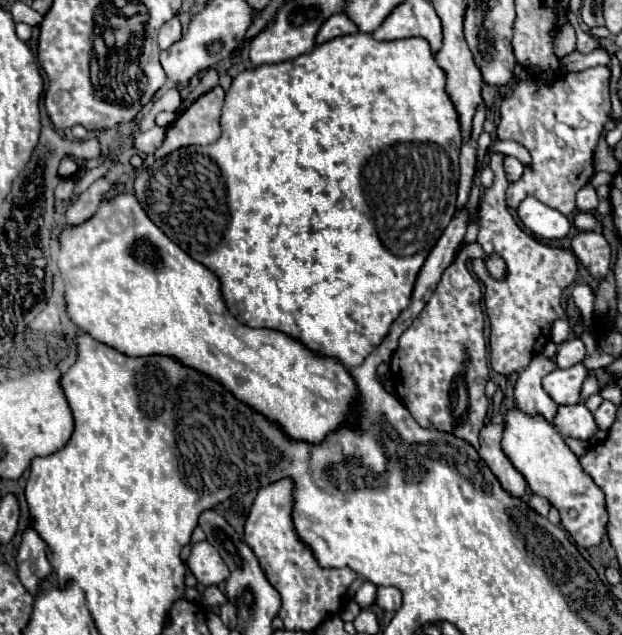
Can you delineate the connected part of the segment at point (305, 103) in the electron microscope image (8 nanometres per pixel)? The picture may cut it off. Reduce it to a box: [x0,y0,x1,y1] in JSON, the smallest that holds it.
[135,34,461,368]

